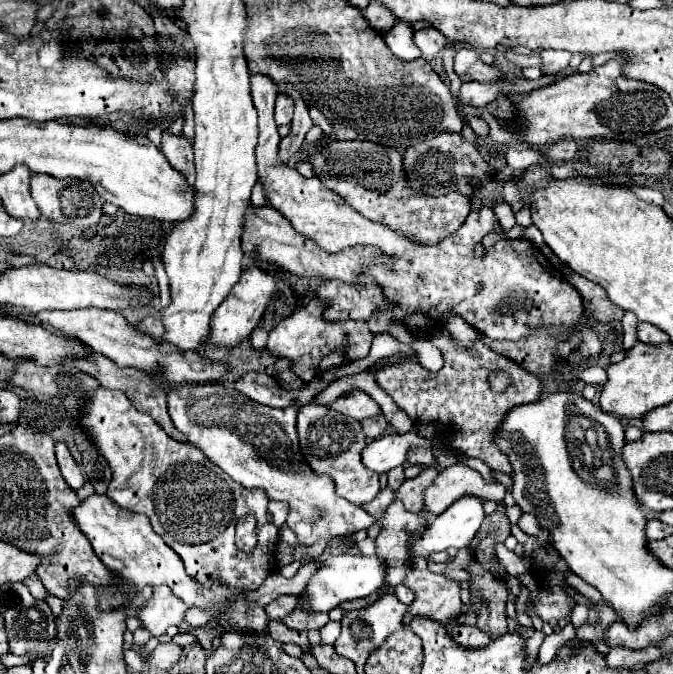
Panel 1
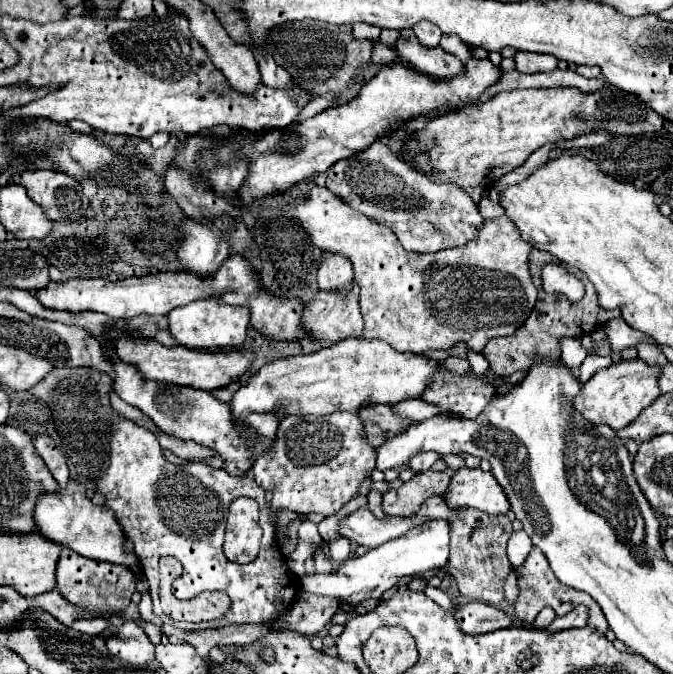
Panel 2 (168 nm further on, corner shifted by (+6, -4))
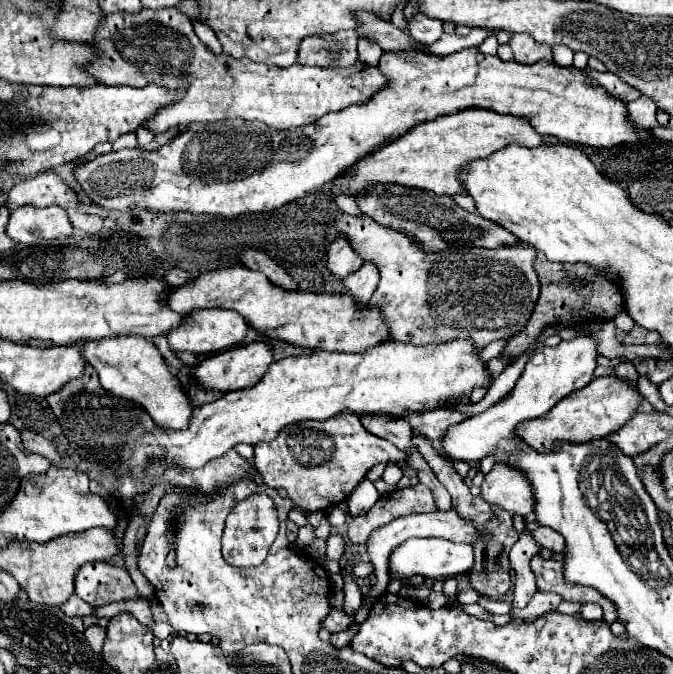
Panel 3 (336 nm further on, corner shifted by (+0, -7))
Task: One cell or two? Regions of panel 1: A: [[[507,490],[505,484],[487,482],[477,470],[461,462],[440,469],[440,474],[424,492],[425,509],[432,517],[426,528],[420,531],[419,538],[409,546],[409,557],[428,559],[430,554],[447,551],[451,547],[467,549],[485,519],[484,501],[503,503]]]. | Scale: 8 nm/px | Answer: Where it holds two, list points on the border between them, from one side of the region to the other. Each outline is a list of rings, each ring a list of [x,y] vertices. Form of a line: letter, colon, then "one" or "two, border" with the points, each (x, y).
A: two, border (483, 501), (477, 495), (463, 495), (441, 513), (432, 517)

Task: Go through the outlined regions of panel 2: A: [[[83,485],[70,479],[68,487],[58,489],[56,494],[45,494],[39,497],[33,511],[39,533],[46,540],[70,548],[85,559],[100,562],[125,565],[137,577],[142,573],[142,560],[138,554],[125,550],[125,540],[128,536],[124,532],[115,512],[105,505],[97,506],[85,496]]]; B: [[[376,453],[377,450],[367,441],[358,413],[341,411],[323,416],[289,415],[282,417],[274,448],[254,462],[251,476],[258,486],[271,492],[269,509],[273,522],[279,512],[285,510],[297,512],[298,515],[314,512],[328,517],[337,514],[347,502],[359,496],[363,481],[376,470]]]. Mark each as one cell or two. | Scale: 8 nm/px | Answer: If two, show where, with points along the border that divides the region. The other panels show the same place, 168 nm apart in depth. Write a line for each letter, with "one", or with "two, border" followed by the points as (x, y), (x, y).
A: one
B: one

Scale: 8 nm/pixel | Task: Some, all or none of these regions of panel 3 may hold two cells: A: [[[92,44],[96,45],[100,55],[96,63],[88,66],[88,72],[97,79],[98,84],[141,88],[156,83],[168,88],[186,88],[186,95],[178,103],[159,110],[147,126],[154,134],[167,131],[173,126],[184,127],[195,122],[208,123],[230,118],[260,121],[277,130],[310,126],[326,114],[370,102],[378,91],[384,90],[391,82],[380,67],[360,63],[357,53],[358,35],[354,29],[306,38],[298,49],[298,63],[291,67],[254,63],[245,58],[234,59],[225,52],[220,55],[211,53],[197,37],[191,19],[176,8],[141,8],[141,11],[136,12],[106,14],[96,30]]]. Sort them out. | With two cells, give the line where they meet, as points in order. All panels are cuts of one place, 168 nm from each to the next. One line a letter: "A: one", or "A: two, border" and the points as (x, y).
A: two, border (357, 60), (350, 66), (343, 67), (323, 67), (298, 63)

